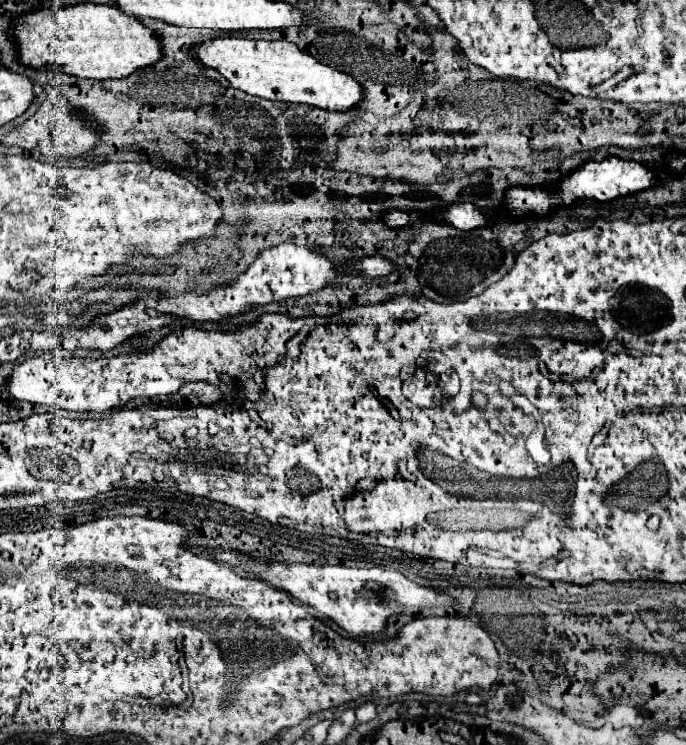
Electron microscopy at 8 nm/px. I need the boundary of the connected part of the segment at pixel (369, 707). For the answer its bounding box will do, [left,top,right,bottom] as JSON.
[356,702,375,723]

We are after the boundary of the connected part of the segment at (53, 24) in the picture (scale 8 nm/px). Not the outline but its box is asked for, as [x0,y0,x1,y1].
[15,4,163,80]

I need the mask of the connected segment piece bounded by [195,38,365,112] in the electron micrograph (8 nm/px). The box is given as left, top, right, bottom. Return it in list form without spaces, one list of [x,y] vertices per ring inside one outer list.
[[[217,38],[197,44],[195,58],[219,70],[235,88],[267,100],[309,104],[323,110],[347,112],[353,110],[365,96],[363,86],[345,72],[339,72],[317,58],[301,52],[287,40],[249,40],[249,38]]]

